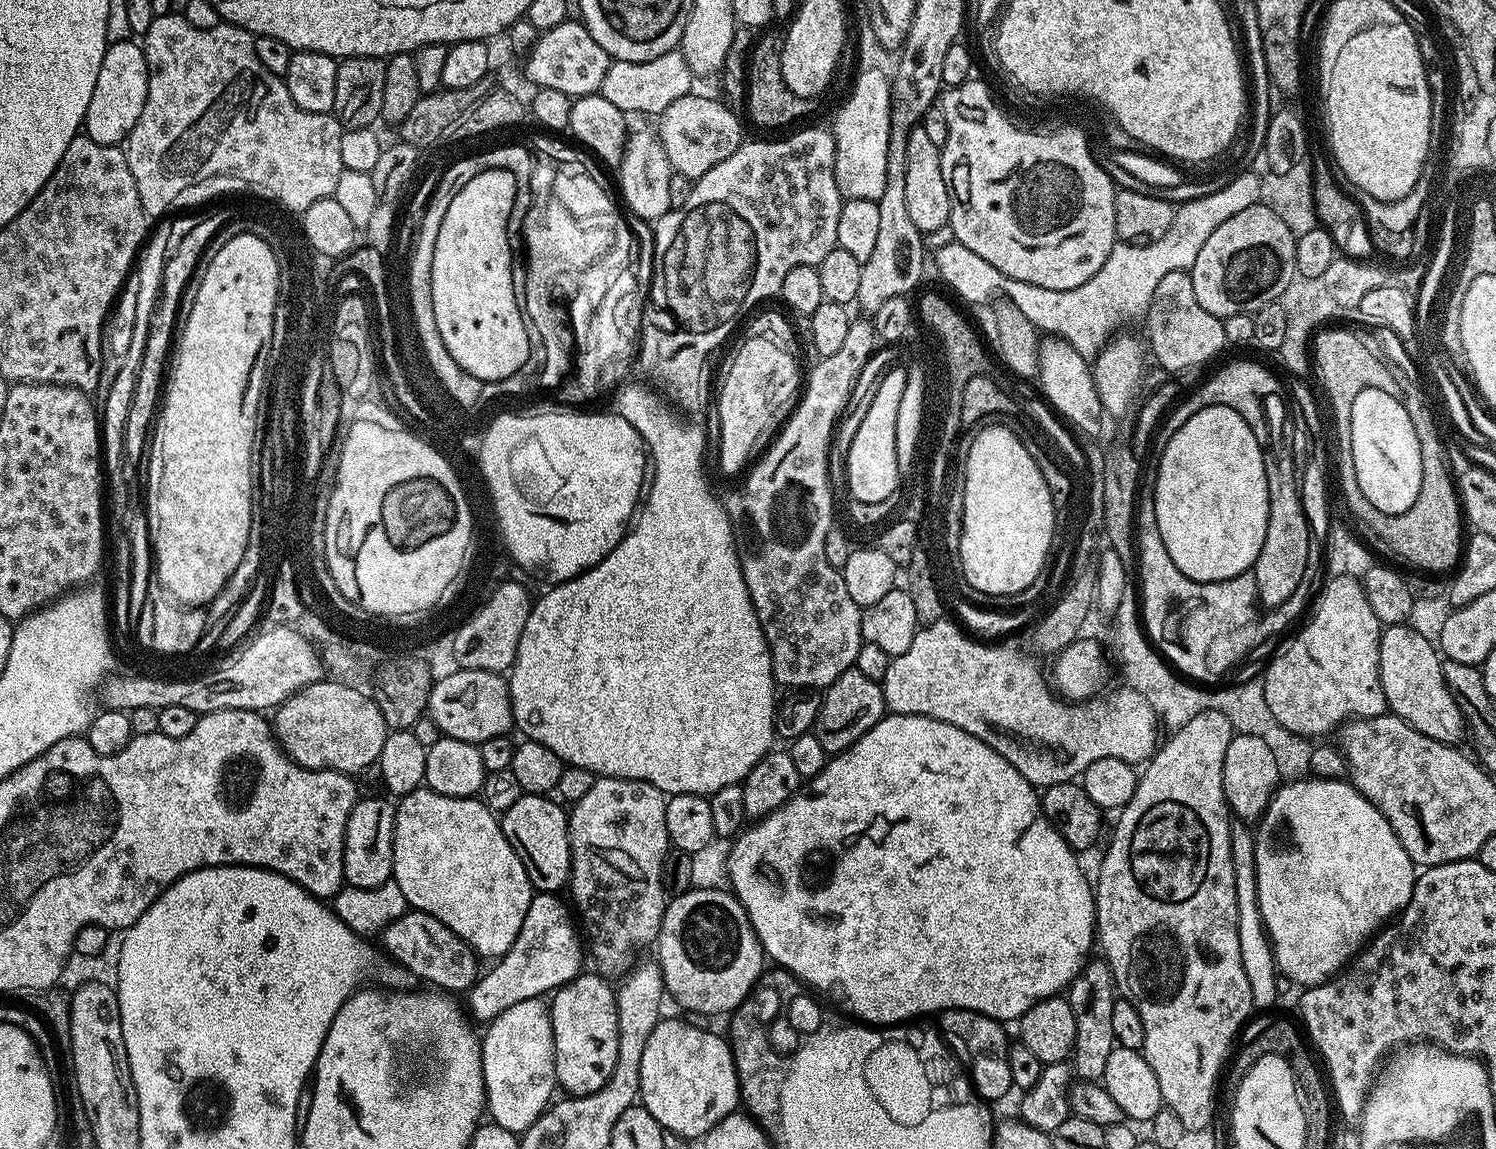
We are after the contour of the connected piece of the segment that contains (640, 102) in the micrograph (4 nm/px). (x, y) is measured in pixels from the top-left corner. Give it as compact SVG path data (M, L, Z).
M673 50L654 58L650 62L612 60L606 70L606 78L602 78L599 95L604 96L606 102L614 102L614 106L618 106L618 110L625 114L631 114L631 112L653 112L653 114L659 114L666 110L666 106L670 106L670 102L689 95L693 91L692 83L694 83L694 77L690 66L686 62L684 53L679 50Z

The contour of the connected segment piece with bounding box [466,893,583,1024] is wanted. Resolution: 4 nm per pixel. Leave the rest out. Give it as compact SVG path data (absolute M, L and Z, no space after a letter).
M535 893L510 950L495 963L498 965L485 975L483 973L469 989L466 996L468 1006L482 1024L493 1021L517 1002L555 991L581 973L582 946L568 912L569 905L560 898L555 893Z

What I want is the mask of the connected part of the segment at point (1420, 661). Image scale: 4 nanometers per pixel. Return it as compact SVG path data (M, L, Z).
M1390 624L1380 634L1380 681L1384 697L1388 703L1387 711L1393 716L1399 716L1414 730L1426 734L1443 744L1459 745L1460 739L1465 739L1466 725L1464 715L1458 710L1454 698L1444 681L1444 665L1437 645L1427 640L1425 633L1408 624Z

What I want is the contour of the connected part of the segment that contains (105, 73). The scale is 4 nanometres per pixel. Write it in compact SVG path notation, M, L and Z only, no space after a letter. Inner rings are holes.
M132 38L109 44L102 58L102 70L98 70L98 82L94 82L94 95L84 115L86 135L99 144L123 145L142 114L142 106L146 106L147 93L148 63L143 47Z

